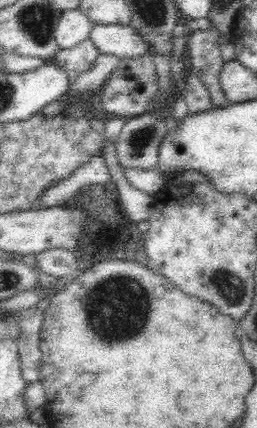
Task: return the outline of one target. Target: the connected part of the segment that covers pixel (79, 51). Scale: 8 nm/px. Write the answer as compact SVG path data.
M86 39L70 49L59 49L50 61L64 68L64 72L68 74L68 89L71 90L78 76L94 65L98 54L96 46L90 39Z

